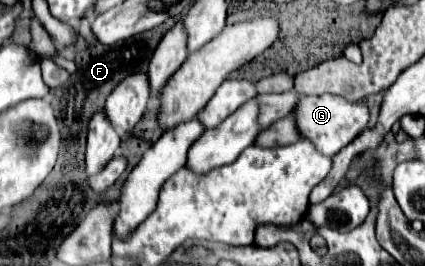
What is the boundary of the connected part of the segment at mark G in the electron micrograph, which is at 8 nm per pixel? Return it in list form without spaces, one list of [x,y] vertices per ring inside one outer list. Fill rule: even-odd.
[[[305,95],[301,97],[295,117],[299,121],[299,131],[309,139],[323,155],[335,155],[345,145],[349,145],[369,123],[369,107],[361,101],[347,101],[339,95]]]

